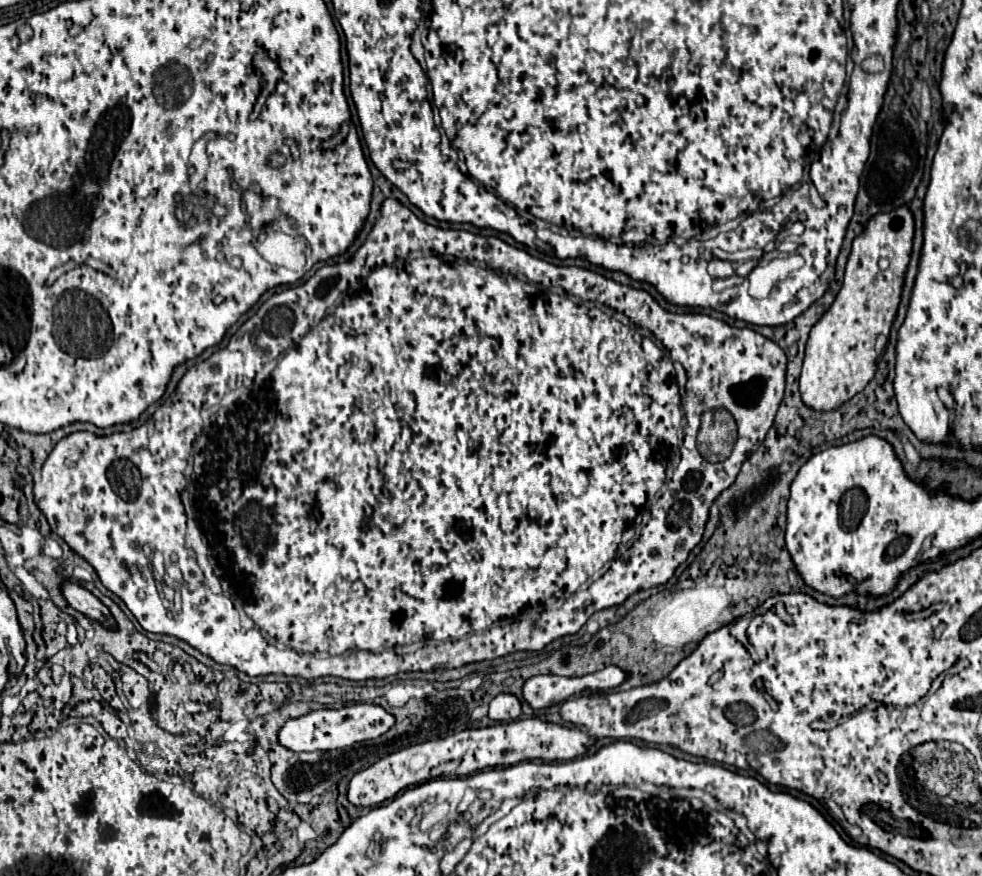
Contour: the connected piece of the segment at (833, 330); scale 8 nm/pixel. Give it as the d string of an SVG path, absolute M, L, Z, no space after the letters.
M900 206L898 210L892 210L892 212L874 214L874 218L870 218L870 222L864 226L864 232L854 238L842 288L836 294L836 300L832 302L832 306L812 326L806 342L806 356L804 356L802 374L800 374L800 394L806 406L814 410L824 410L824 412L834 410L840 404L848 402L854 394L858 394L874 376L876 362L878 362L878 352L874 344L878 334L892 328L892 322L896 318L900 296L902 296L904 274L910 264L912 238L914 238L914 216L908 206Z

